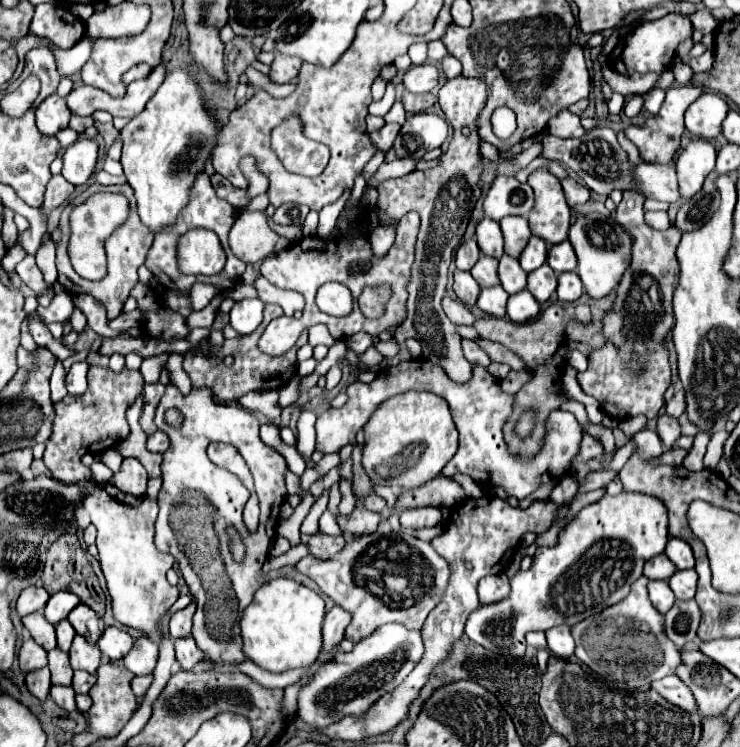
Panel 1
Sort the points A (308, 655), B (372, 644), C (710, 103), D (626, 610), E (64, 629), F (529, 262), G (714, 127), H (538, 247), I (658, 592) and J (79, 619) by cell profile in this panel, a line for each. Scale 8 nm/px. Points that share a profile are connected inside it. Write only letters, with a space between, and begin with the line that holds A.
A
B
C G
D
E
F H
I
J

